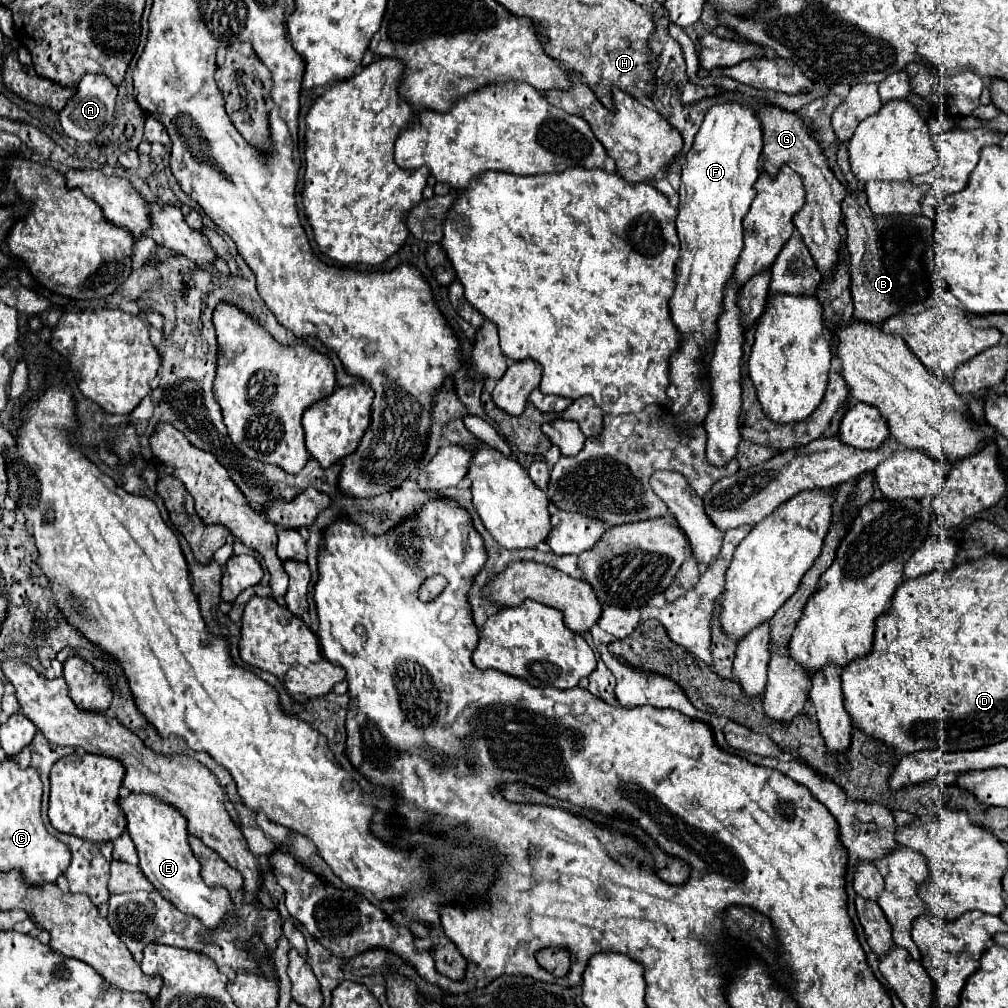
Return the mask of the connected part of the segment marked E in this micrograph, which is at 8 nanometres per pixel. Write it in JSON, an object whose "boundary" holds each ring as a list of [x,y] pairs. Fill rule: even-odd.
{"boundary":[[[129,794],[119,800],[119,808],[127,818],[127,832],[139,852],[139,866],[147,880],[181,912],[197,916],[207,928],[227,922],[233,902],[225,888],[209,888],[201,878],[201,862],[189,846],[187,818],[181,812],[151,794]]]}

